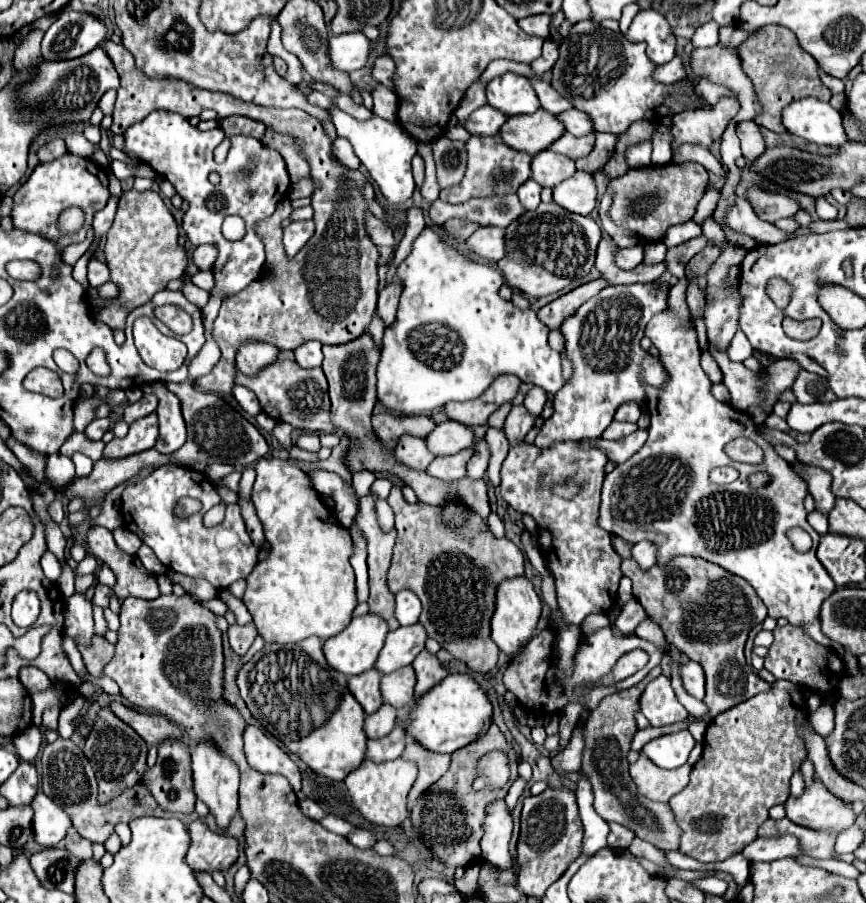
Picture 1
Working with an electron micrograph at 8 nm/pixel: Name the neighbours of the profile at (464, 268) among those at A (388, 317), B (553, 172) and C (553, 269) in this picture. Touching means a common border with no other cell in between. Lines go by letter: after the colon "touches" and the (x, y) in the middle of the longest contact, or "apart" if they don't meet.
A: touches (398, 306)
B: apart
C: touches (500, 272)

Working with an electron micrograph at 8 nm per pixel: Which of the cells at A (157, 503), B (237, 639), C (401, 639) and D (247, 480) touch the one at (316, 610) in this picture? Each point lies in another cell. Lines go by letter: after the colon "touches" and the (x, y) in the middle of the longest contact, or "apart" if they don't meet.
A: touches (252, 569)
B: touches (255, 627)
C: apart
D: touches (253, 483)

